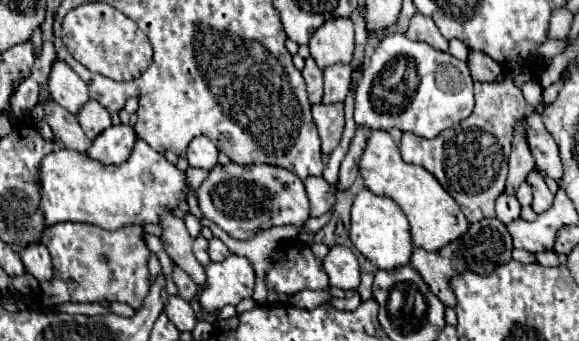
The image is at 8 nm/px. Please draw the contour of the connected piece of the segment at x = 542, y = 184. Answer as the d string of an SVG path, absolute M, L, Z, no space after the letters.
M532 169L532 171L528 173L526 181L530 183L530 187L532 187L532 191L534 191L532 209L534 209L536 213L544 213L544 211L552 205L554 195L550 193L550 189L548 189L548 185L546 185L546 181L542 179L542 175L540 175L538 169Z

